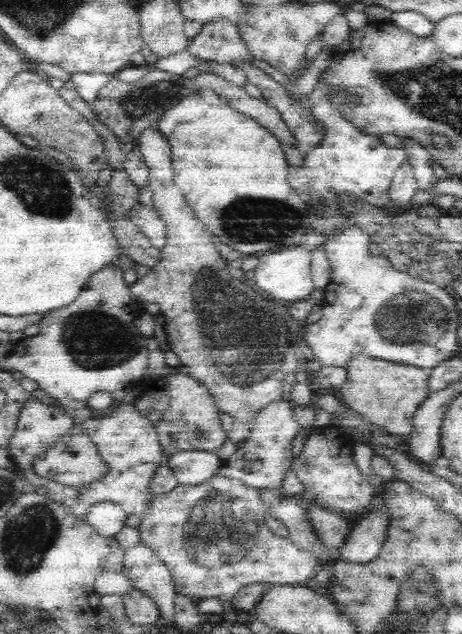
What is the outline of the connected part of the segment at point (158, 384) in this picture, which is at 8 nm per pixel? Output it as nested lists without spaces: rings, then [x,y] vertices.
[[[172,373],[166,379],[151,381],[152,385],[144,389],[135,408],[156,428],[163,455],[172,457],[180,451],[216,452],[226,439],[220,410],[216,407],[208,387],[200,384],[189,374]]]

